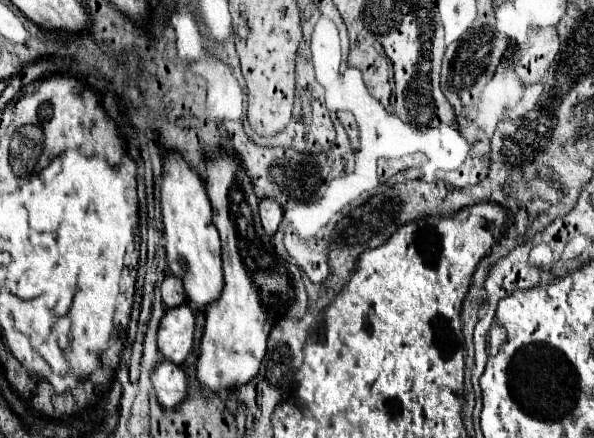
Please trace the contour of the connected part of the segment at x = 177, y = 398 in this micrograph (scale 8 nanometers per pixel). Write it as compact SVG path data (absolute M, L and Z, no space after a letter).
M160 362L152 374L152 384L158 400L164 408L176 408L188 392L188 378L184 370L174 362Z

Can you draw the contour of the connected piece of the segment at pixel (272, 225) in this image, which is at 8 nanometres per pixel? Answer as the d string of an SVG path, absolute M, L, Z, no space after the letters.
M262 198L260 200L260 218L266 234L274 234L282 222L282 206L274 198Z

